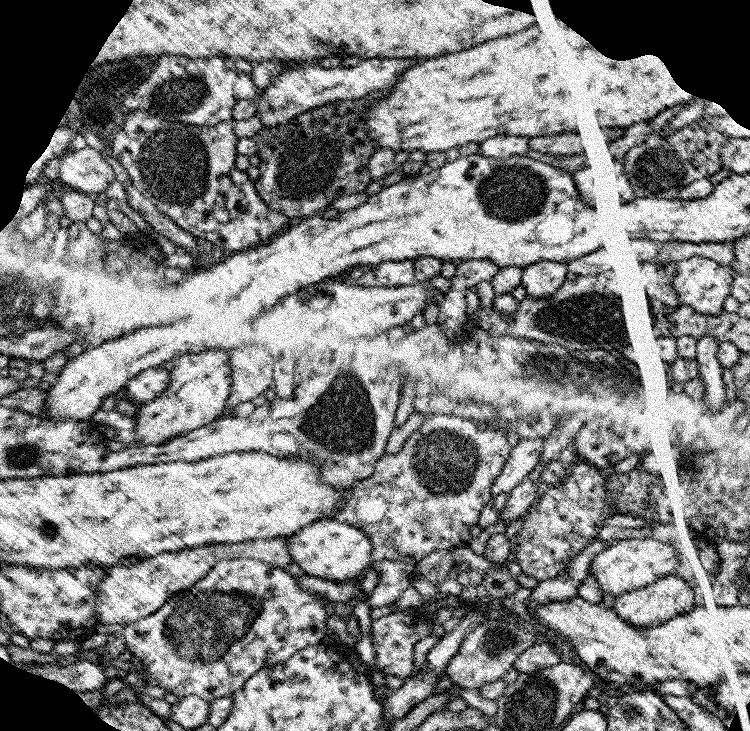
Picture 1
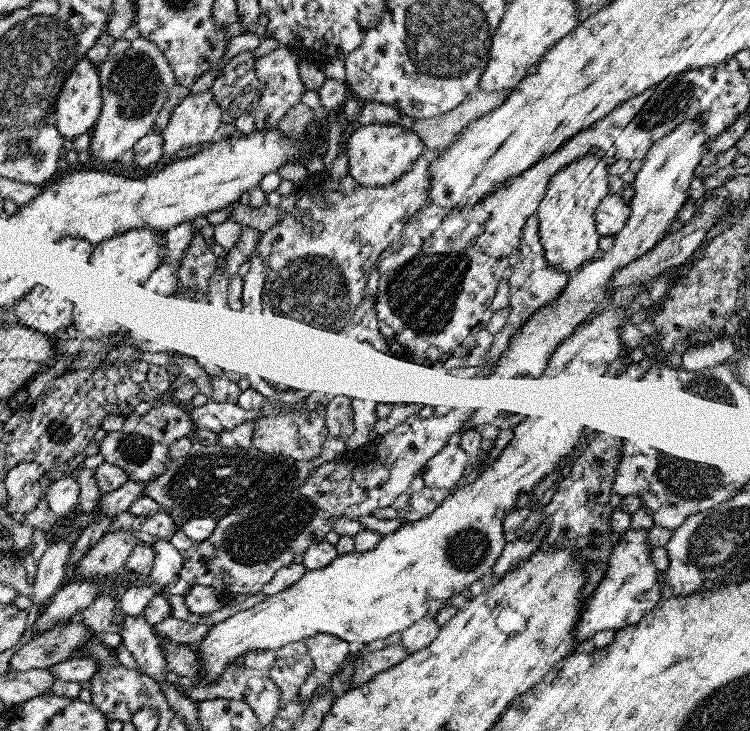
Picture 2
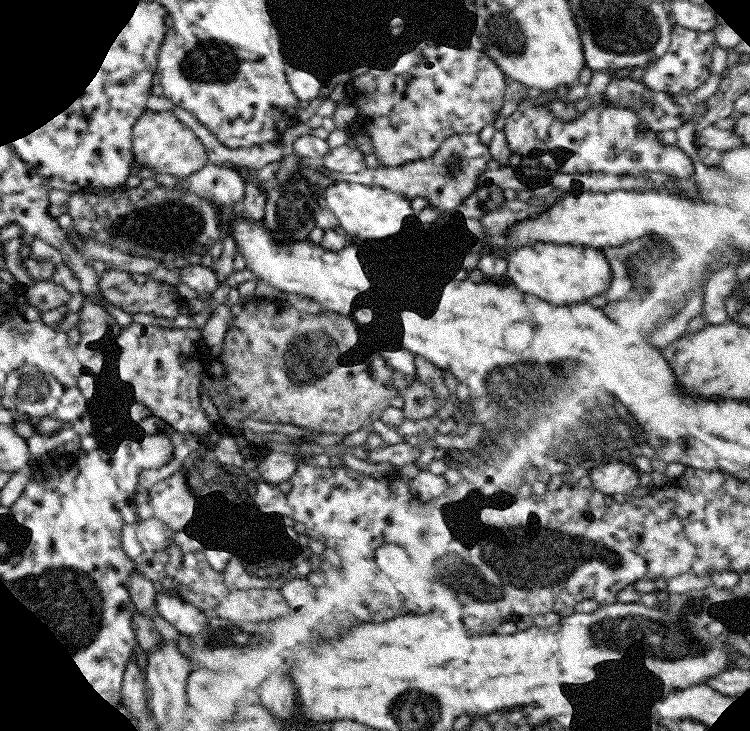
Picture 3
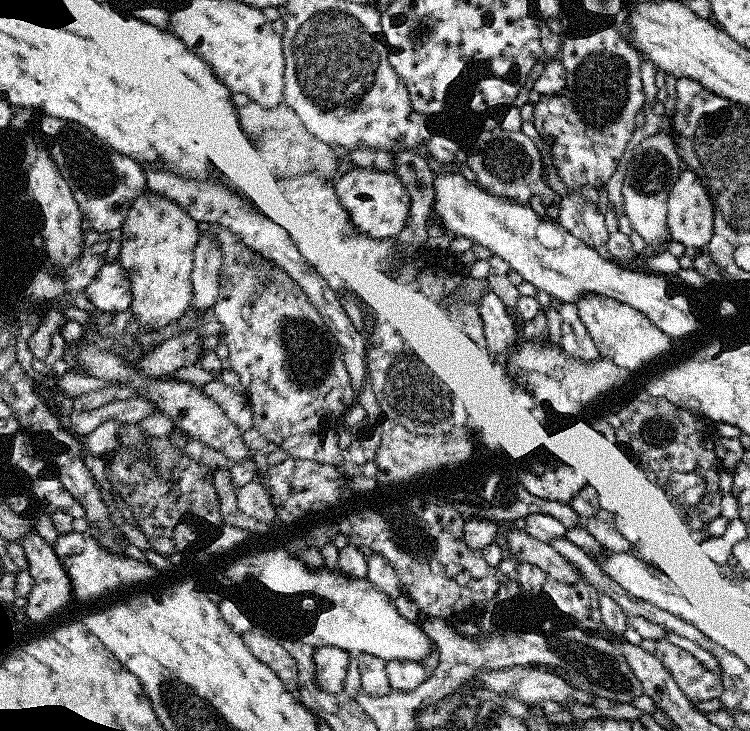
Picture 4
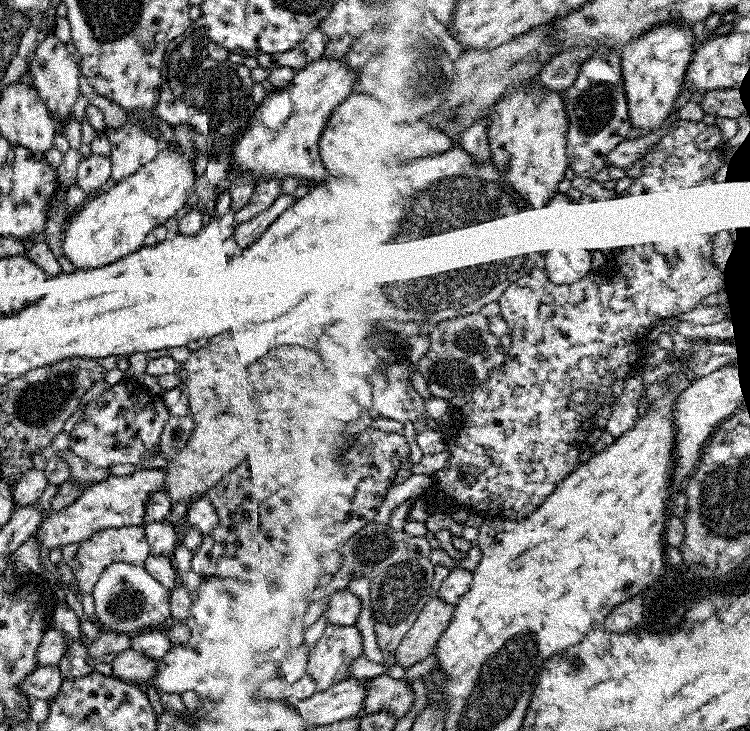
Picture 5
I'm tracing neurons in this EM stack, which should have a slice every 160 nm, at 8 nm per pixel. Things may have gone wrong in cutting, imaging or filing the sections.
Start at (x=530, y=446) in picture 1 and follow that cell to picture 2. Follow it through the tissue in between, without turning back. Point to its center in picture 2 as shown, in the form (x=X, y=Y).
(x=255, y=281)

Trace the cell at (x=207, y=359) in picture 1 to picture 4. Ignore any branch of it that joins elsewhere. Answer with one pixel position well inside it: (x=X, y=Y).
(x=160, y=237)

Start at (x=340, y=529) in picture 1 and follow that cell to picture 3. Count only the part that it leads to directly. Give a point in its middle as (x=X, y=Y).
(x=561, y=274)

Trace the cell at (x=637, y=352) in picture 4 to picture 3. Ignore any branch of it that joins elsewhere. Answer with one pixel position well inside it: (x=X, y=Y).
(x=365, y=212)

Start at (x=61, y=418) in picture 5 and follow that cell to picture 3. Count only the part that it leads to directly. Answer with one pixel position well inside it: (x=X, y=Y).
(x=164, y=224)

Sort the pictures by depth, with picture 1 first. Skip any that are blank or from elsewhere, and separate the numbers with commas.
1, 2, 4, 5, 3

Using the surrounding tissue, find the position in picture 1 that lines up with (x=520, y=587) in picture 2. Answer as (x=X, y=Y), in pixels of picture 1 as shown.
(x=381, y=151)

